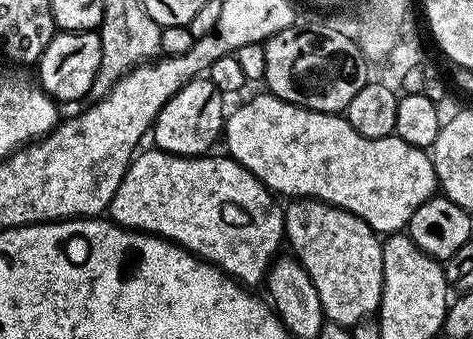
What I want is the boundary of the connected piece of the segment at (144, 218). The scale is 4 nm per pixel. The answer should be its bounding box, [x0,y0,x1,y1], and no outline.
[108,151,283,286]

